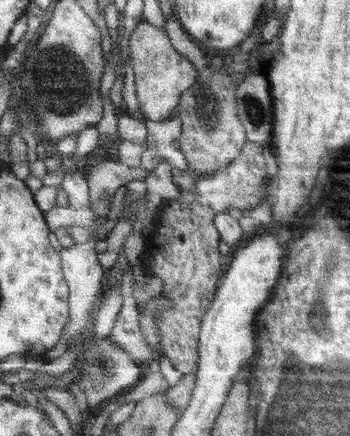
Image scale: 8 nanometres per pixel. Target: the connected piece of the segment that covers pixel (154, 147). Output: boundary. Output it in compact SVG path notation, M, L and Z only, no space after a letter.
M175 115L168 120L160 122L147 120L146 123L150 131L150 138L147 141L149 142L147 150L142 153L142 166L154 172L162 162L167 160L175 168L190 174L194 172L184 151L176 148L176 142L183 136L184 123L181 117Z

